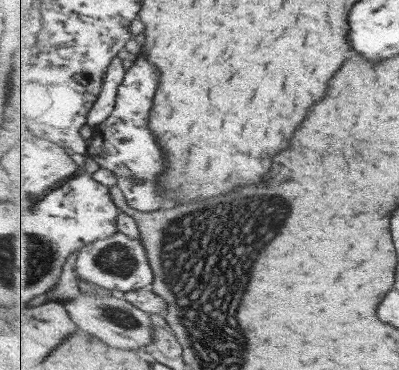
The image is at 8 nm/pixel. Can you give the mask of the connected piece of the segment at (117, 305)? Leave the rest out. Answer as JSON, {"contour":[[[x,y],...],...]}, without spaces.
{"contour":[[[80,293],[64,303],[70,318],[80,329],[94,335],[114,348],[142,349],[154,341],[154,325],[150,314],[133,306],[125,297]]]}

